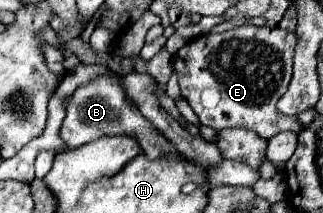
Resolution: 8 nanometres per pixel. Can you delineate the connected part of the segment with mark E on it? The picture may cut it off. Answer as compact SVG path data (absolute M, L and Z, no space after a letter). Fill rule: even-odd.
M234 27L224 33L208 33L198 39L188 41L182 49L174 55L174 71L178 73L178 85L182 97L190 103L194 113L198 115L202 125L208 125L216 131L228 127L242 127L258 133L262 139L270 139L282 131L300 131L296 117L282 117L276 111L278 99L286 93L288 83L292 79L292 59L296 51L298 39L296 33L290 33L280 27ZM216 91L216 99L202 99L202 93Z

